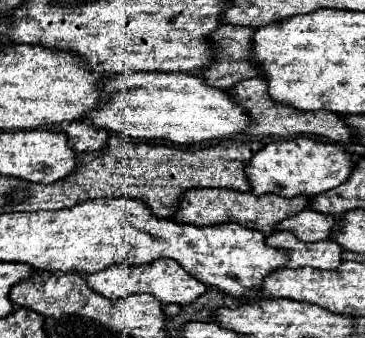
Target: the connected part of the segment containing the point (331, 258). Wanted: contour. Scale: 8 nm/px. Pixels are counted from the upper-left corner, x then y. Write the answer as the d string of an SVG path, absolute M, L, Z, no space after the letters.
M276 230L266 238L266 244L280 248L288 254L288 268L318 268L318 270L336 270L342 262L342 248L334 240L306 244L298 240L292 232Z

